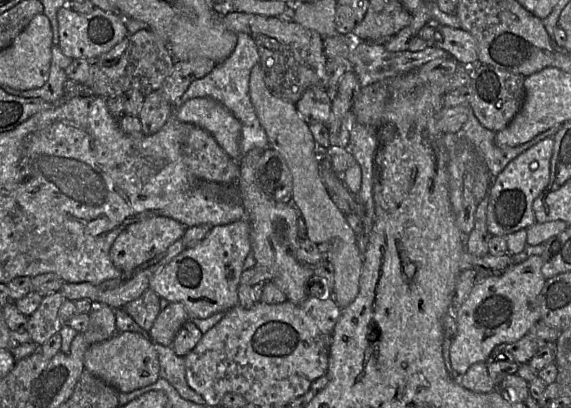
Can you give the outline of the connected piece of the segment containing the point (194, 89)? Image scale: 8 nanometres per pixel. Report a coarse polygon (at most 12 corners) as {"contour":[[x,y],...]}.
{"contour":[[238,33],[224,62],[192,82],[179,105],[205,97],[241,123],[240,152],[269,142],[249,96],[260,63],[251,36]]}

